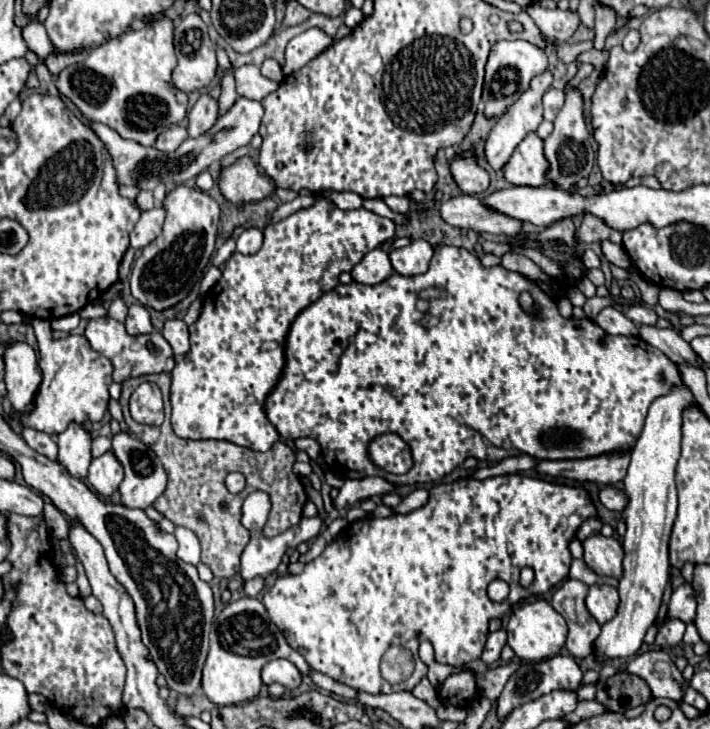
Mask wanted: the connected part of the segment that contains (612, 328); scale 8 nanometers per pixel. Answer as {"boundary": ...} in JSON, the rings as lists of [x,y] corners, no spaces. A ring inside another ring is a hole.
{"boundary":[[[605,308],[599,312],[595,322],[607,332],[607,334],[621,334],[621,336],[639,336],[639,326],[633,324],[629,318],[625,318],[623,312],[615,308]]]}

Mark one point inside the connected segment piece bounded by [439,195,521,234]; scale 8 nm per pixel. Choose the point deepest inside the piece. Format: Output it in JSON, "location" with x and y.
{"location":[465,211]}

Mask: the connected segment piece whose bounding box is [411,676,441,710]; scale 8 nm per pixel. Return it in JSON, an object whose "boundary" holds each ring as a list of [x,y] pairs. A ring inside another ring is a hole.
{"boundary":[[[427,676],[411,690],[417,698],[421,698],[421,700],[425,700],[431,708],[439,708],[441,706],[441,702],[439,702],[439,696],[437,696],[437,690],[435,690],[435,686],[427,680]]]}

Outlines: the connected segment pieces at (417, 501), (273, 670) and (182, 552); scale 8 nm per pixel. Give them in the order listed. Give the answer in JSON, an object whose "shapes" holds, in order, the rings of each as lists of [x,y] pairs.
{"shapes":[[[[417,488],[415,492],[411,492],[409,496],[403,498],[403,502],[395,508],[395,512],[399,512],[399,514],[407,514],[407,512],[411,512],[411,510],[417,510],[417,508],[425,506],[427,500],[429,500],[429,492],[427,492],[425,488]]],[[[271,660],[269,664],[265,664],[261,678],[265,684],[277,682],[287,690],[293,690],[301,684],[301,672],[289,660]]],[[[179,526],[179,528],[177,528],[177,542],[179,542],[177,556],[179,556],[183,562],[187,562],[187,564],[197,566],[197,564],[199,564],[199,554],[201,554],[197,536],[195,536],[191,530]]]]}

